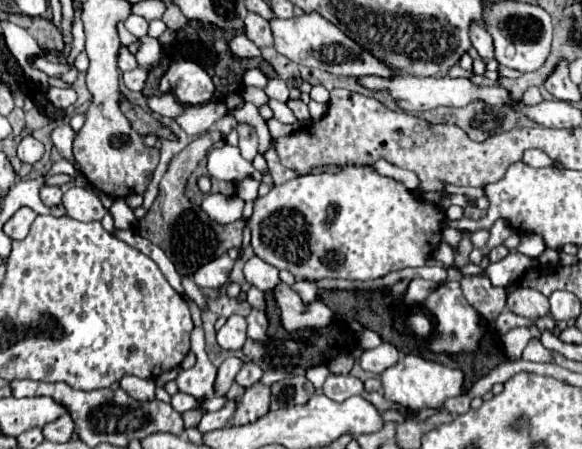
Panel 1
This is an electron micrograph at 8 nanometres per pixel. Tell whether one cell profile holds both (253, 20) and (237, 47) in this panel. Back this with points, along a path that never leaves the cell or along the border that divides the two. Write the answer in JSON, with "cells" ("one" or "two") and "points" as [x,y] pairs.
{"cells":"two","points":[[243,32],[246,34],[246,37],[248,37],[248,39],[252,41],[252,43],[255,43],[259,48],[261,48]]}

